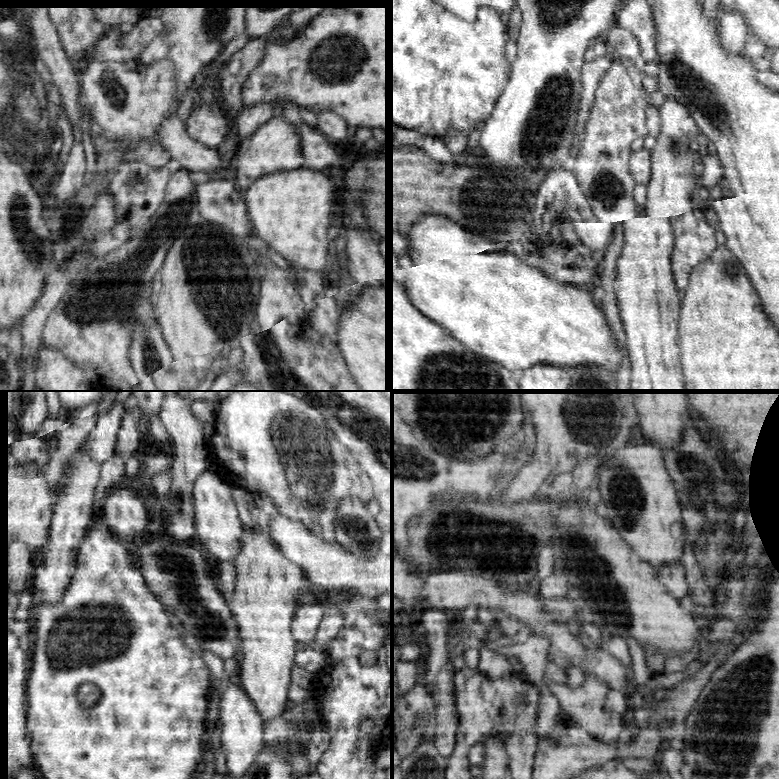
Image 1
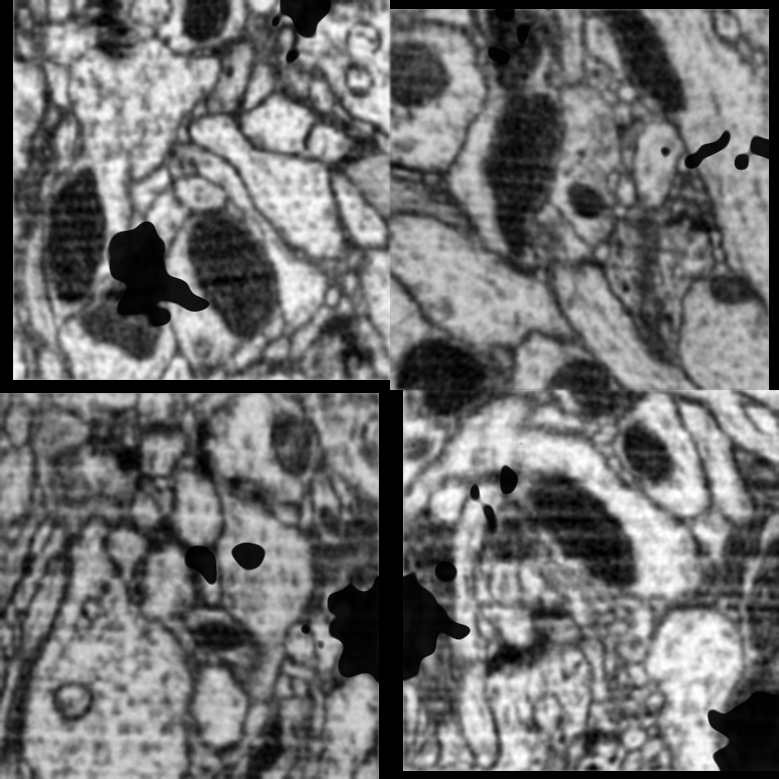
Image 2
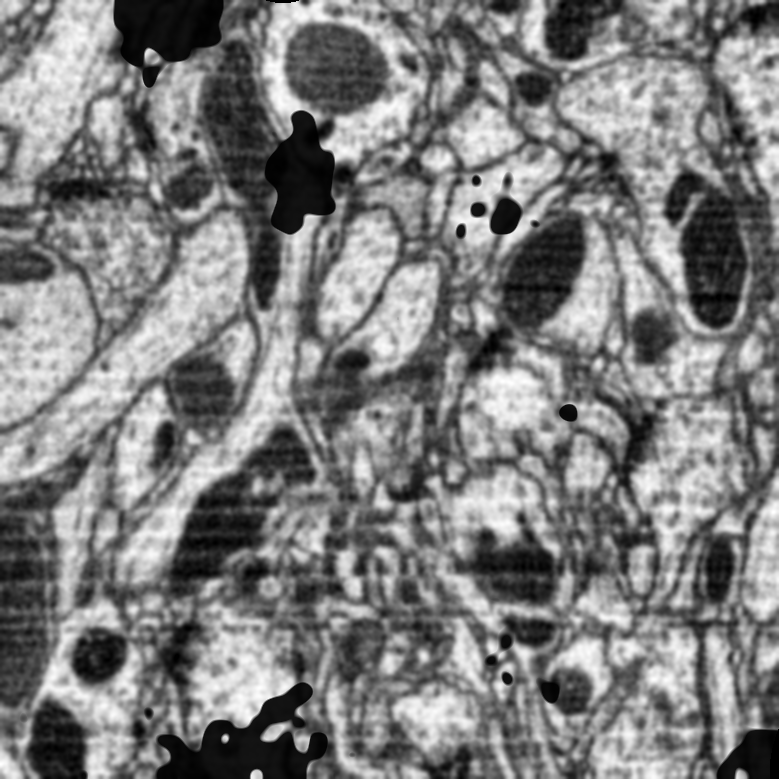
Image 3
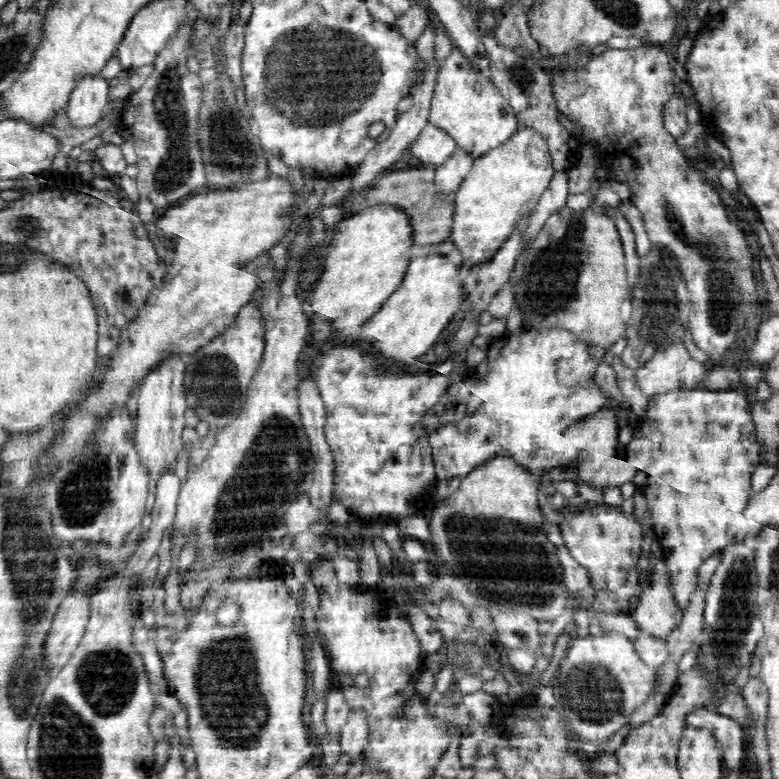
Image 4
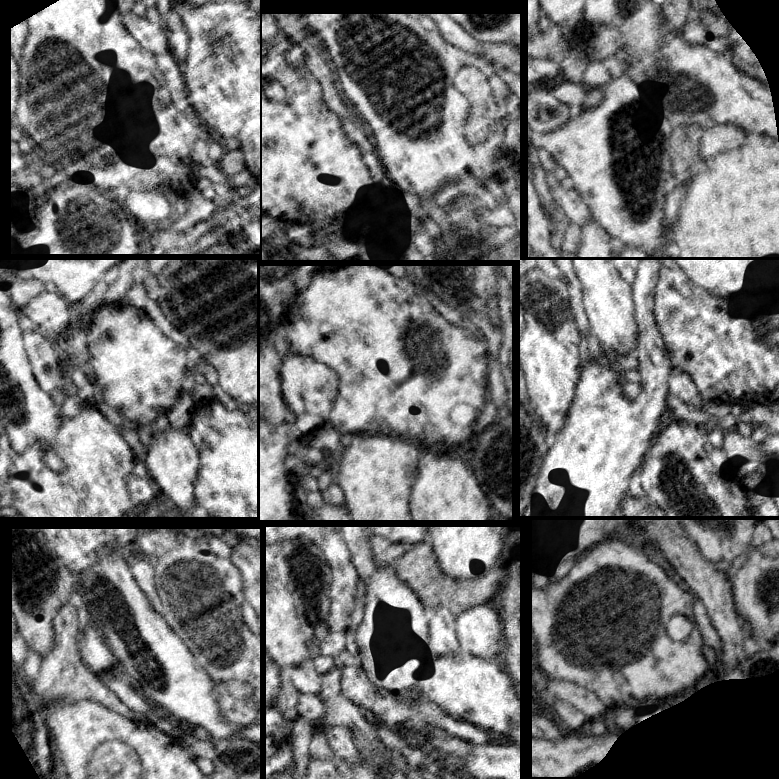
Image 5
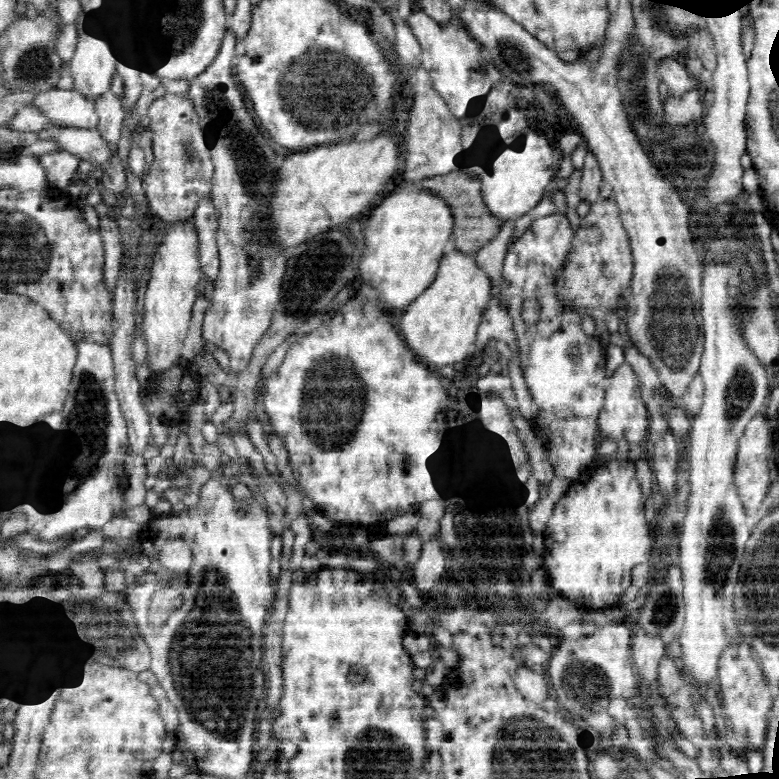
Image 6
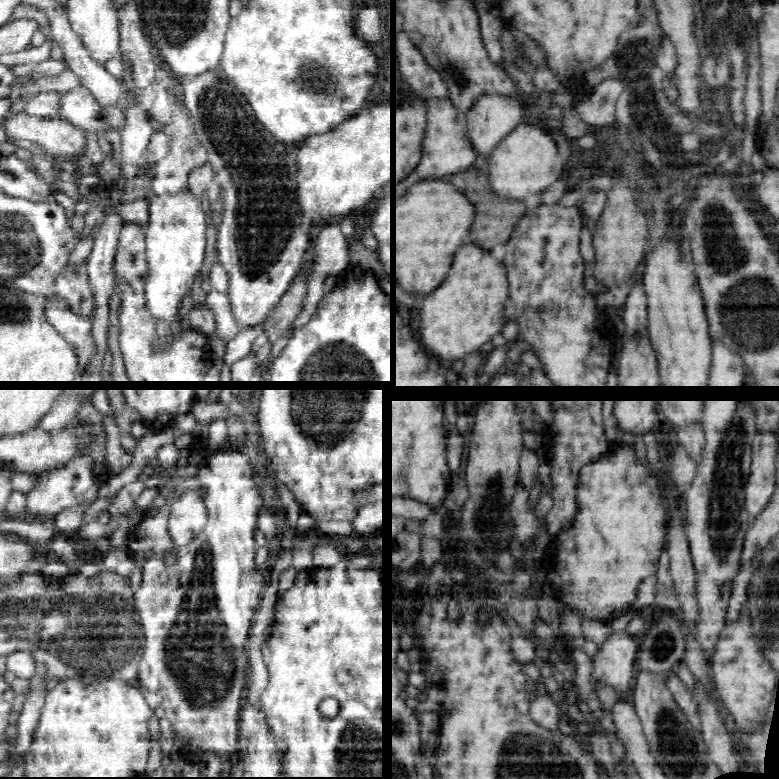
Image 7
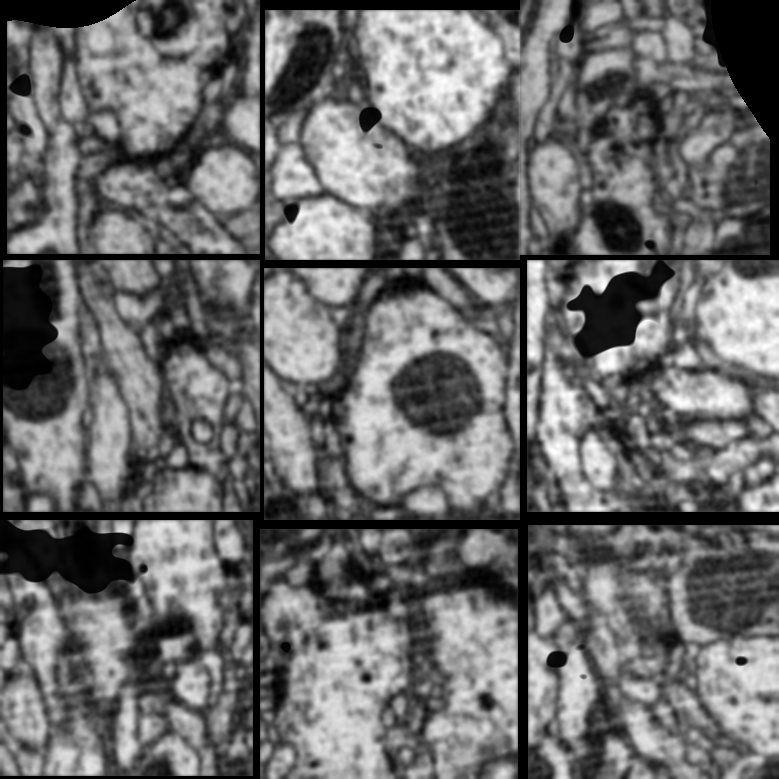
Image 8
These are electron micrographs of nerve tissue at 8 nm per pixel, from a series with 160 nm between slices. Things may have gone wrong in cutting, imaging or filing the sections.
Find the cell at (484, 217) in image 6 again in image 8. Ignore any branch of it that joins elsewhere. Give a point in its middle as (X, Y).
(252, 226)

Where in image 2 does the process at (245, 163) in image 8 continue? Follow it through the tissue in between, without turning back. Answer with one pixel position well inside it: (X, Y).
(291, 190)

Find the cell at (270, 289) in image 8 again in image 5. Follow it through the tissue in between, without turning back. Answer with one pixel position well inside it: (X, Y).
(377, 473)

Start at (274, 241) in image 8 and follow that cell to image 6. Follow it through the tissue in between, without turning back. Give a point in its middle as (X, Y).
(405, 240)

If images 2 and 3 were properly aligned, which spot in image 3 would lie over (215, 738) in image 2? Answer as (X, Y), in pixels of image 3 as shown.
(563, 733)

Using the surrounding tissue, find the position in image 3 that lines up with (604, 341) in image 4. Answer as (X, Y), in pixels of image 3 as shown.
(595, 336)

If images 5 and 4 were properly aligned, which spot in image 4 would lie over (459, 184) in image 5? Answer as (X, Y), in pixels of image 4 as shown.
(230, 544)

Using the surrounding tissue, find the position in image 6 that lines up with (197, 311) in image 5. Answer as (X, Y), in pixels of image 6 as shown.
(515, 550)

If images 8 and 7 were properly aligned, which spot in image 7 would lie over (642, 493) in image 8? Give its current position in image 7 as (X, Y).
(158, 537)

